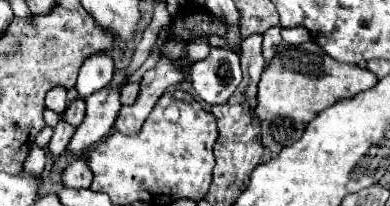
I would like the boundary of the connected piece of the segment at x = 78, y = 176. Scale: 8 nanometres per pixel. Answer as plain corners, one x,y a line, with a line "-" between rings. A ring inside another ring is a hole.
83,156
73,160
63,170
63,184
67,188
89,188
91,180
93,180
93,172
91,172
91,168

